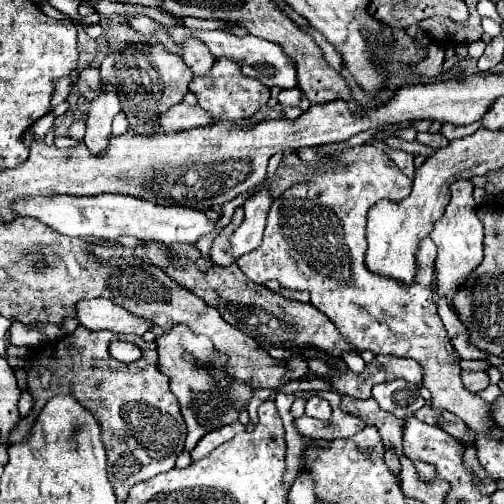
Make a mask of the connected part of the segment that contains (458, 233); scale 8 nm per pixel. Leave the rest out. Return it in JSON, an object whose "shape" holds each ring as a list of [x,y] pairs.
{"shape":[[[456,181],[450,185],[450,203],[444,211],[444,215],[434,223],[434,229],[430,231],[430,239],[436,245],[436,259],[434,259],[434,271],[436,271],[436,291],[440,297],[444,297],[450,307],[454,307],[454,293],[458,287],[472,275],[472,271],[482,263],[482,239],[484,239],[484,227],[480,219],[476,217],[476,203],[472,199],[474,185],[470,181]]]}

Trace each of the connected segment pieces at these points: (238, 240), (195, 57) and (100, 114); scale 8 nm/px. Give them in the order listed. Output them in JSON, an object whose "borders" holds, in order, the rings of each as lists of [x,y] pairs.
{"borders":[[[[260,191],[244,203],[244,221],[232,231],[230,245],[226,249],[226,251],[230,251],[230,255],[234,259],[246,255],[248,251],[252,251],[260,245],[270,203],[272,203],[272,199],[270,199],[268,191]]],[[[186,39],[186,45],[182,43],[182,59],[194,75],[206,75],[214,63],[214,57],[200,39]]],[[[112,83],[100,85],[100,95],[90,101],[90,109],[86,113],[86,137],[84,143],[90,151],[100,153],[106,149],[110,139],[112,119],[120,113],[118,91],[114,91]]]]}

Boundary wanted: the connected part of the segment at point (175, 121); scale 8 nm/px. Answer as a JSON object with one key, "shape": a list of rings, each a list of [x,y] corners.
{"shape":[[[178,103],[178,105],[170,107],[170,111],[166,111],[160,117],[158,131],[160,133],[178,133],[178,131],[188,131],[188,129],[196,129],[196,127],[210,127],[210,125],[214,125],[214,119],[208,111],[204,111],[198,105]]]}

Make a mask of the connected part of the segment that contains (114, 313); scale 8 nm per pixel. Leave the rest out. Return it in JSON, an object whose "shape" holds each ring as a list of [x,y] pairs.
{"shape":[[[110,299],[80,301],[76,305],[76,311],[78,311],[78,321],[90,331],[112,329],[118,333],[144,335],[154,327],[154,323],[150,323],[148,319],[130,315],[130,311],[126,311],[124,307],[110,303]]]}

